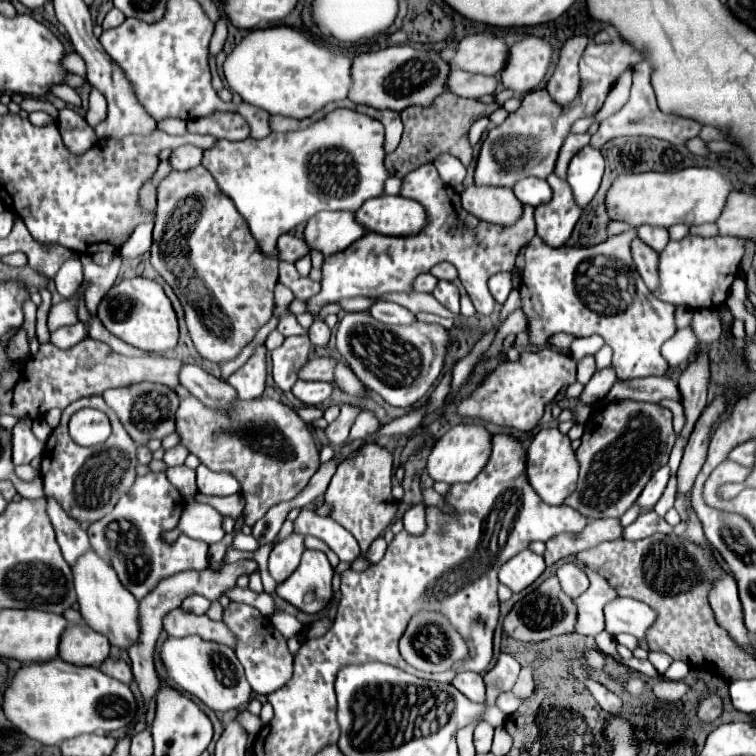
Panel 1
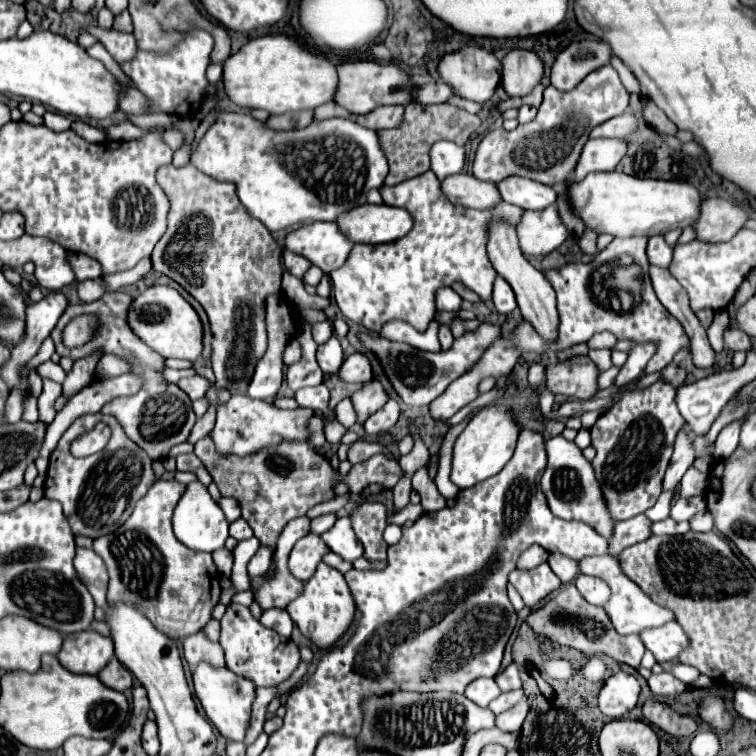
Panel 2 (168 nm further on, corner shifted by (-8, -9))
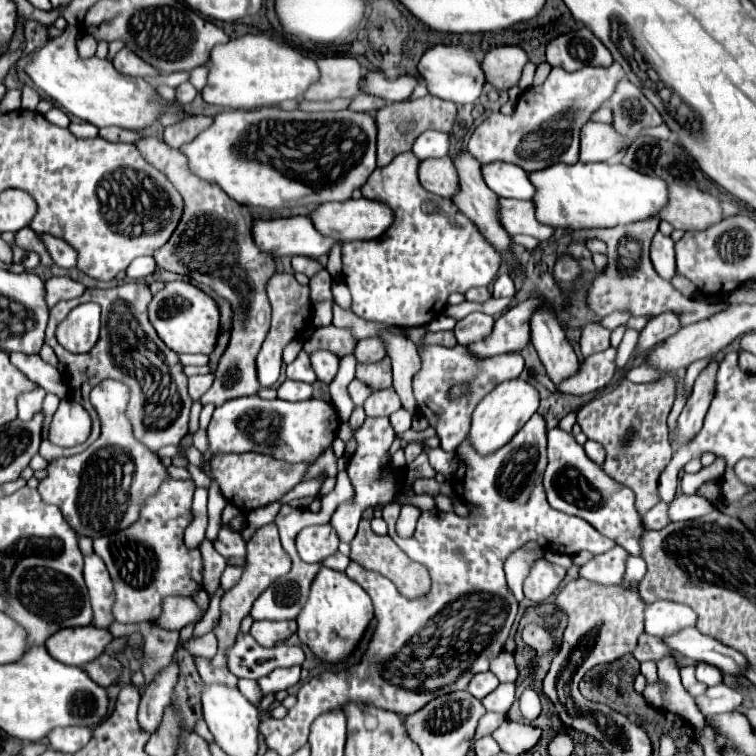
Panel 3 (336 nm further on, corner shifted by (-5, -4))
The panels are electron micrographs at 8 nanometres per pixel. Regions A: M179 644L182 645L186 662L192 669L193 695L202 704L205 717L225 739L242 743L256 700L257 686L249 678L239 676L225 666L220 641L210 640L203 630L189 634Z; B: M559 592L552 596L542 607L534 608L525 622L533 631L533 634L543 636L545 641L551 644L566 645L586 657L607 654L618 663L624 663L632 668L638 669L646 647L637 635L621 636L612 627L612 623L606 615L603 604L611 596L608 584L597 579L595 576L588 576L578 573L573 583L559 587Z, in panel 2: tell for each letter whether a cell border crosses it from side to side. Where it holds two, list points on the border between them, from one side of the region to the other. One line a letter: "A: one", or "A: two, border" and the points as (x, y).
A: two, border (224, 665), (216, 666), (207, 660), (201, 660), (192, 669)
B: two, border (573, 582), (577, 591), (587, 601), (602, 606)

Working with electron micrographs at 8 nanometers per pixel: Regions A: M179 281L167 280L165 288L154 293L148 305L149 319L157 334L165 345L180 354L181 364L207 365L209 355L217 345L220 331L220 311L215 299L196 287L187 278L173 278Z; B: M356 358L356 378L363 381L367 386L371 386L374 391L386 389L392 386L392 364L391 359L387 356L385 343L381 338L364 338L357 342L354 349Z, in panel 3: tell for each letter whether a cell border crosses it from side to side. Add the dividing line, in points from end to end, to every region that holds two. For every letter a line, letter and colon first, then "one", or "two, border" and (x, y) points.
A: two, border (180, 354), (205, 353), (208, 355)
B: two, border (386, 356), (375, 362), (357, 362)

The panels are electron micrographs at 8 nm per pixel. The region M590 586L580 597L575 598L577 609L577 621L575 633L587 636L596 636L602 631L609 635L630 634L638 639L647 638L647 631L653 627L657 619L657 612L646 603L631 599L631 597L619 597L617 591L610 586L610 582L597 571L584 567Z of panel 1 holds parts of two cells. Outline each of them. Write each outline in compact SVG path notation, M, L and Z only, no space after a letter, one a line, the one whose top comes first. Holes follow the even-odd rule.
M584 567L590 586L580 597L575 598L577 621L575 633L596 636L605 631L604 606L617 599L617 591L597 571Z
M617 597L604 606L604 616L605 631L609 635L630 634L646 640L647 631L657 619L657 612L631 597Z

